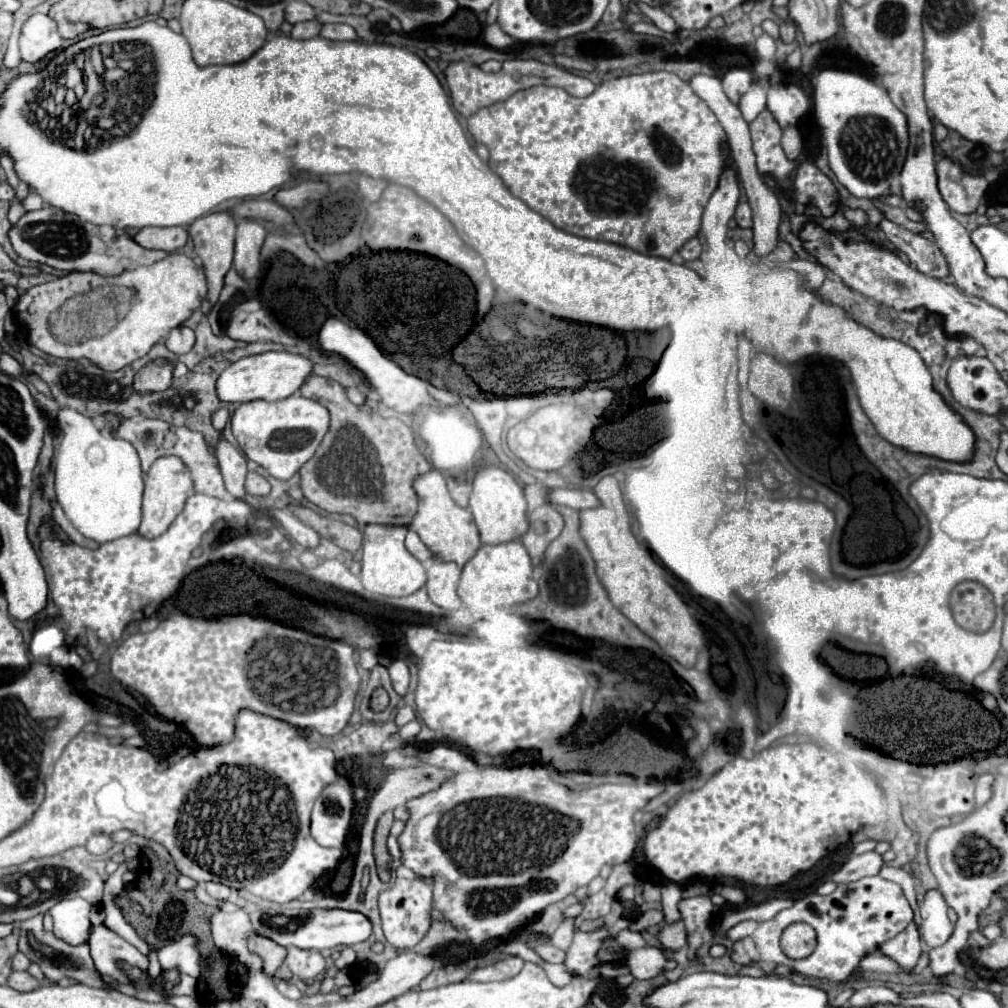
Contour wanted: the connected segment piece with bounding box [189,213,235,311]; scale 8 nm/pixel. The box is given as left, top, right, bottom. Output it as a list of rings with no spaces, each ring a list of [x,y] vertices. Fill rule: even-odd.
[[[211,213],[205,217],[199,217],[195,223],[189,225],[189,235],[193,239],[195,251],[203,261],[203,269],[207,275],[207,285],[209,285],[209,293],[207,293],[207,301],[209,301],[209,311],[215,307],[215,303],[219,301],[221,289],[225,285],[225,275],[233,265],[233,243],[235,243],[235,219],[229,213]]]

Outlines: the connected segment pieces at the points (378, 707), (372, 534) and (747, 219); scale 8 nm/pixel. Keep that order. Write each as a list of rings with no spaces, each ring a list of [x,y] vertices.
[[[377,689],[371,697],[371,705],[375,711],[383,711],[389,705],[389,695],[385,693],[385,689]]]
[[[367,525],[363,533],[361,579],[363,587],[377,595],[407,597],[425,585],[425,567],[405,549],[407,527],[403,525]]]
[[[739,205],[735,211],[735,221],[739,227],[751,227],[751,207]]]

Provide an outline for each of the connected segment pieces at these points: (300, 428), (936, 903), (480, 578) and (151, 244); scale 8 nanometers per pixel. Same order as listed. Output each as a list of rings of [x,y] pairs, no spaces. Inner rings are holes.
[[[293,393],[281,401],[249,401],[231,417],[233,435],[241,451],[277,479],[291,479],[317,451],[329,429],[329,411],[315,399]]]
[[[929,891],[921,903],[921,917],[923,917],[923,943],[933,949],[943,945],[951,933],[953,923],[947,917],[947,903],[943,901],[939,891]]]
[[[519,541],[499,545],[481,545],[465,563],[459,579],[459,597],[469,609],[495,609],[525,603],[537,597],[537,581],[533,579],[533,563]]]
[[[145,227],[133,237],[133,241],[145,249],[161,249],[171,253],[187,243],[187,231],[185,227]]]

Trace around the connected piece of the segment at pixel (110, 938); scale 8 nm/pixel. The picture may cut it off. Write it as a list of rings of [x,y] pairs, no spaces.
[[[99,909],[91,911],[93,921],[93,933],[89,937],[91,957],[95,961],[95,967],[101,975],[107,975],[119,983],[131,985],[131,979],[125,969],[119,967],[119,963],[127,963],[129,967],[137,967],[141,971],[149,969],[149,959],[141,955],[133,945],[129,945],[125,939],[115,935],[111,929],[107,929],[101,921],[105,919],[105,913]]]

